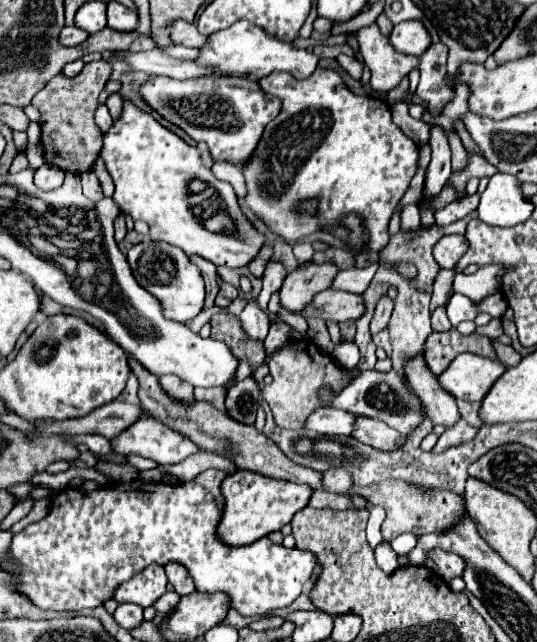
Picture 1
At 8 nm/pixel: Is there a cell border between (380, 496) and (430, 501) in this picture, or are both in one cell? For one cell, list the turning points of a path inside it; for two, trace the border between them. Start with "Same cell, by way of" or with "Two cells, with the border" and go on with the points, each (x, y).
Same cell, by way of (405, 499)

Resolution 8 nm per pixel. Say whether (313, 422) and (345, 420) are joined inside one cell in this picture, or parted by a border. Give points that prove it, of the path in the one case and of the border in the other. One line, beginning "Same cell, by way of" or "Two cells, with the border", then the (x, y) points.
Same cell, by way of (329, 422)

